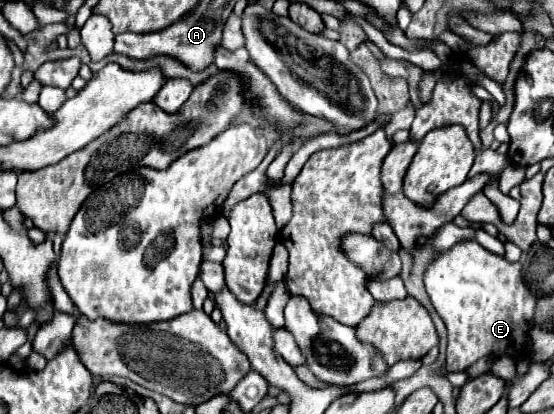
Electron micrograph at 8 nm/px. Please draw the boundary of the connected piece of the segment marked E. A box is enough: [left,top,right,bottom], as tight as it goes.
[425,241,535,371]

